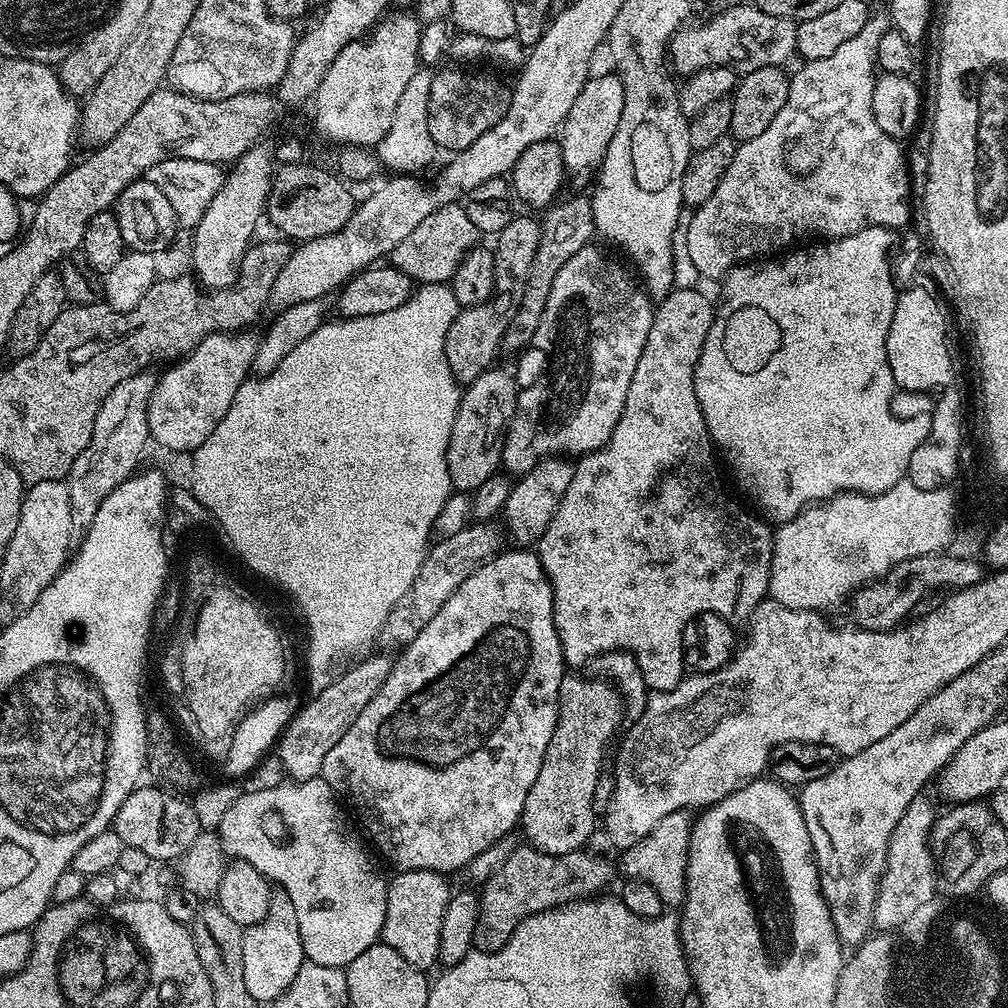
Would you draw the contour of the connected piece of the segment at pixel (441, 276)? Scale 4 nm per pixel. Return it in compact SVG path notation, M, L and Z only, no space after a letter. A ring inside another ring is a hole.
M459 203L447 204L445 208L434 210L428 218L422 218L414 226L411 234L406 234L398 246L394 246L390 257L391 267L402 270L402 274L411 277L421 285L442 284L451 281L454 270L462 262L469 248L477 247L478 233L474 222Z

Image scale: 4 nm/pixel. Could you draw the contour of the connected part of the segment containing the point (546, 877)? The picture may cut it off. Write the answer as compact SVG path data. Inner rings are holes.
M518 846L510 854L510 858L503 863L503 867L498 869L482 887L479 889L480 913L476 923L476 933L472 939L475 951L478 952L497 952L510 942L514 930L523 920L531 920L539 912L548 912L551 908L561 908L563 904L571 904L574 900L592 898L608 884L608 879L612 876L612 868L606 861L596 861L597 858L591 851L581 850L571 852L565 856L551 856L545 852L531 846Z

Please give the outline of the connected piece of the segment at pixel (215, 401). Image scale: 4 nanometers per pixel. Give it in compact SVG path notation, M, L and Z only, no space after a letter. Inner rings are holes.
M241 330L235 334L230 332L215 332L210 334L197 344L187 356L177 359L171 365L172 368L165 376L159 377L156 389L152 392L152 397L148 400L148 435L153 441L157 440L164 448L169 448L172 452L191 453L222 422L226 410L234 402L241 385L244 384L250 369L252 368L252 359L256 356L257 337L247 336L248 332Z

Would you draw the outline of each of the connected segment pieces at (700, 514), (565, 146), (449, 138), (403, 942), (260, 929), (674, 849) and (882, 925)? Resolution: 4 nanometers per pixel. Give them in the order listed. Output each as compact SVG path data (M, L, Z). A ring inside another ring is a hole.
M679 288L669 292L666 299L655 305L650 334L646 338L646 346L642 346L642 358L638 358L638 366L634 366L634 378L630 378L630 390L626 390L626 402L614 434L604 443L603 448L587 453L581 459L584 461L575 465L574 478L566 494L560 497L554 518L550 518L550 526L546 526L538 541L540 564L544 567L552 587L554 626L558 630L565 665L569 669L580 670L583 669L580 668L583 664L590 663L592 659L593 663L605 654L630 654L639 665L640 675L646 681L647 687L657 692L665 692L678 686L686 675L684 631L693 618L703 612L717 612L725 618L731 617L731 612L736 616L747 617L758 607L761 600L768 596L774 535L773 529L768 529L769 521L751 516L738 501L731 500L720 481L720 472L716 469L717 453L714 451L712 435L708 433L696 393L696 367L702 354L702 346L710 334L714 304L696 288ZM660 472L664 472L664 477L660 480L660 489L652 496L652 487L655 486Z
M589 75L558 132L567 179L576 184L584 184L588 179L593 179L594 169L603 164L606 150L614 138L614 130L618 130L618 122L622 118L624 83L619 75L611 75Z
M444 68L440 73L437 71L430 82L428 94L430 138L434 138L437 149L449 148L449 153L452 154L463 152L474 142L478 142L478 138L482 138L482 134L486 134L486 130L498 126L498 122L502 122L511 101L512 93L509 85L504 85L498 77L491 76L488 72L463 72L460 68Z
M400 872L391 878L387 885L387 898L384 924L381 926L379 939L386 946L398 950L410 966L421 970L437 967L440 955L438 942L442 934L442 914L450 899L448 884L439 872Z
M276 892L273 893L270 906L266 918L261 923L251 924L244 931L244 937L242 938L242 978L246 978L246 990L250 990L250 998L254 998L261 1005L271 1002L279 1001L282 993L290 986L290 982L294 982L294 974L298 974L298 970L306 963L306 957L304 954L304 947L302 946L301 931L298 927L298 914L294 911L294 904L290 902L287 893Z
M684 810L666 814L666 818L658 821L654 830L650 830L650 834L638 838L638 842L627 845L621 851L624 852L620 856L620 868L625 872L623 875L629 880L641 880L654 886L654 890L658 890L658 898L662 898L669 909L679 909L685 901L688 847L694 823L693 817L688 815Z
M917 798L910 802L906 814L898 818L894 834L890 834L888 857L884 863L884 872L880 875L880 885L876 888L876 901L872 907L872 928L884 934L891 933L891 928L903 929L915 909L927 909L932 904L932 895L936 892L938 865L932 859L930 837L938 812L932 809L930 801L924 799Z

